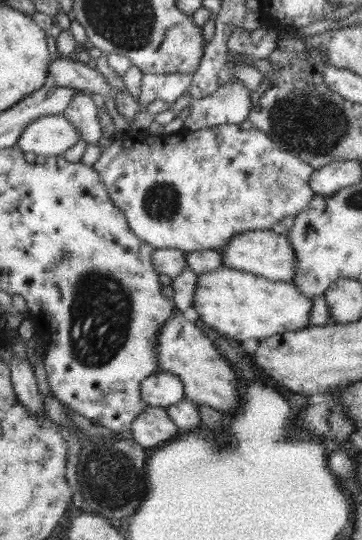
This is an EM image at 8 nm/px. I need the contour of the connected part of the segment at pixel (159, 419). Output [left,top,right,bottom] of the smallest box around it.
[127,406,181,448]

